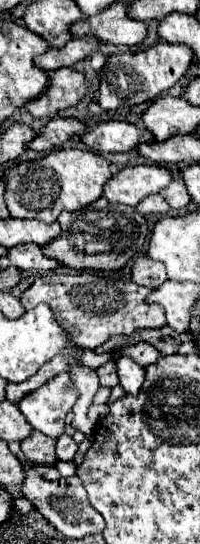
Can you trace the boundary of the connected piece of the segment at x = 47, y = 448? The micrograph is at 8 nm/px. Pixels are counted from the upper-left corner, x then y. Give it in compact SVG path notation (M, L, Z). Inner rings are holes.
M37 430L31 432L29 438L21 442L21 452L27 460L39 464L39 466L55 466L55 438L49 438Z

